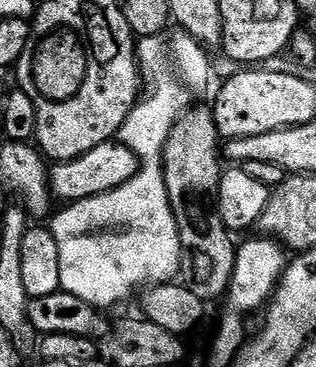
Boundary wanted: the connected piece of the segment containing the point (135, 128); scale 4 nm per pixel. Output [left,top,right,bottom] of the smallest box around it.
[56,30,211,310]

